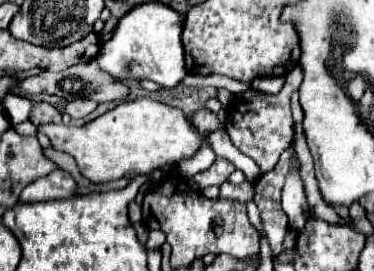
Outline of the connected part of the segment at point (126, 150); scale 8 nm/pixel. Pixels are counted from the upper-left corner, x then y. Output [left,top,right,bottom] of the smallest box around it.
[38,98,260,193]

